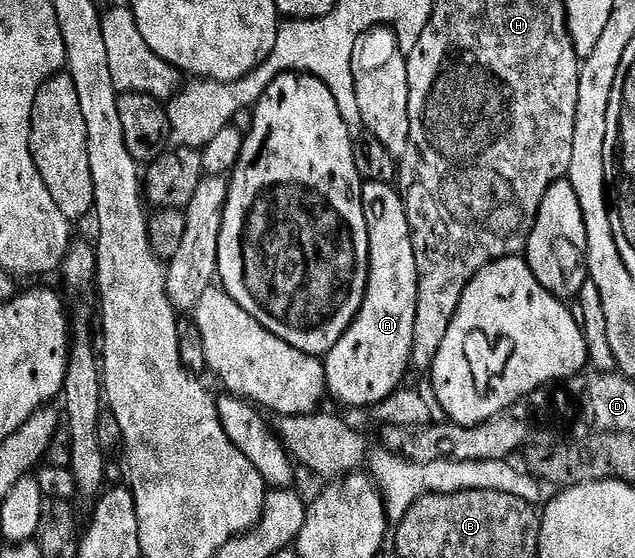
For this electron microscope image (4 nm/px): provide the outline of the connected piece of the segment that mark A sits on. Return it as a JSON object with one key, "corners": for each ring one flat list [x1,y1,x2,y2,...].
{"corners":[[365,182,362,189,362,205,368,226,368,288,360,311,352,326,323,356,324,382,329,396,348,407,371,409,390,397,405,382,404,374,410,371,412,342,414,341,414,313,418,301,418,265,414,257,412,230,406,217,404,198,391,183]]}

